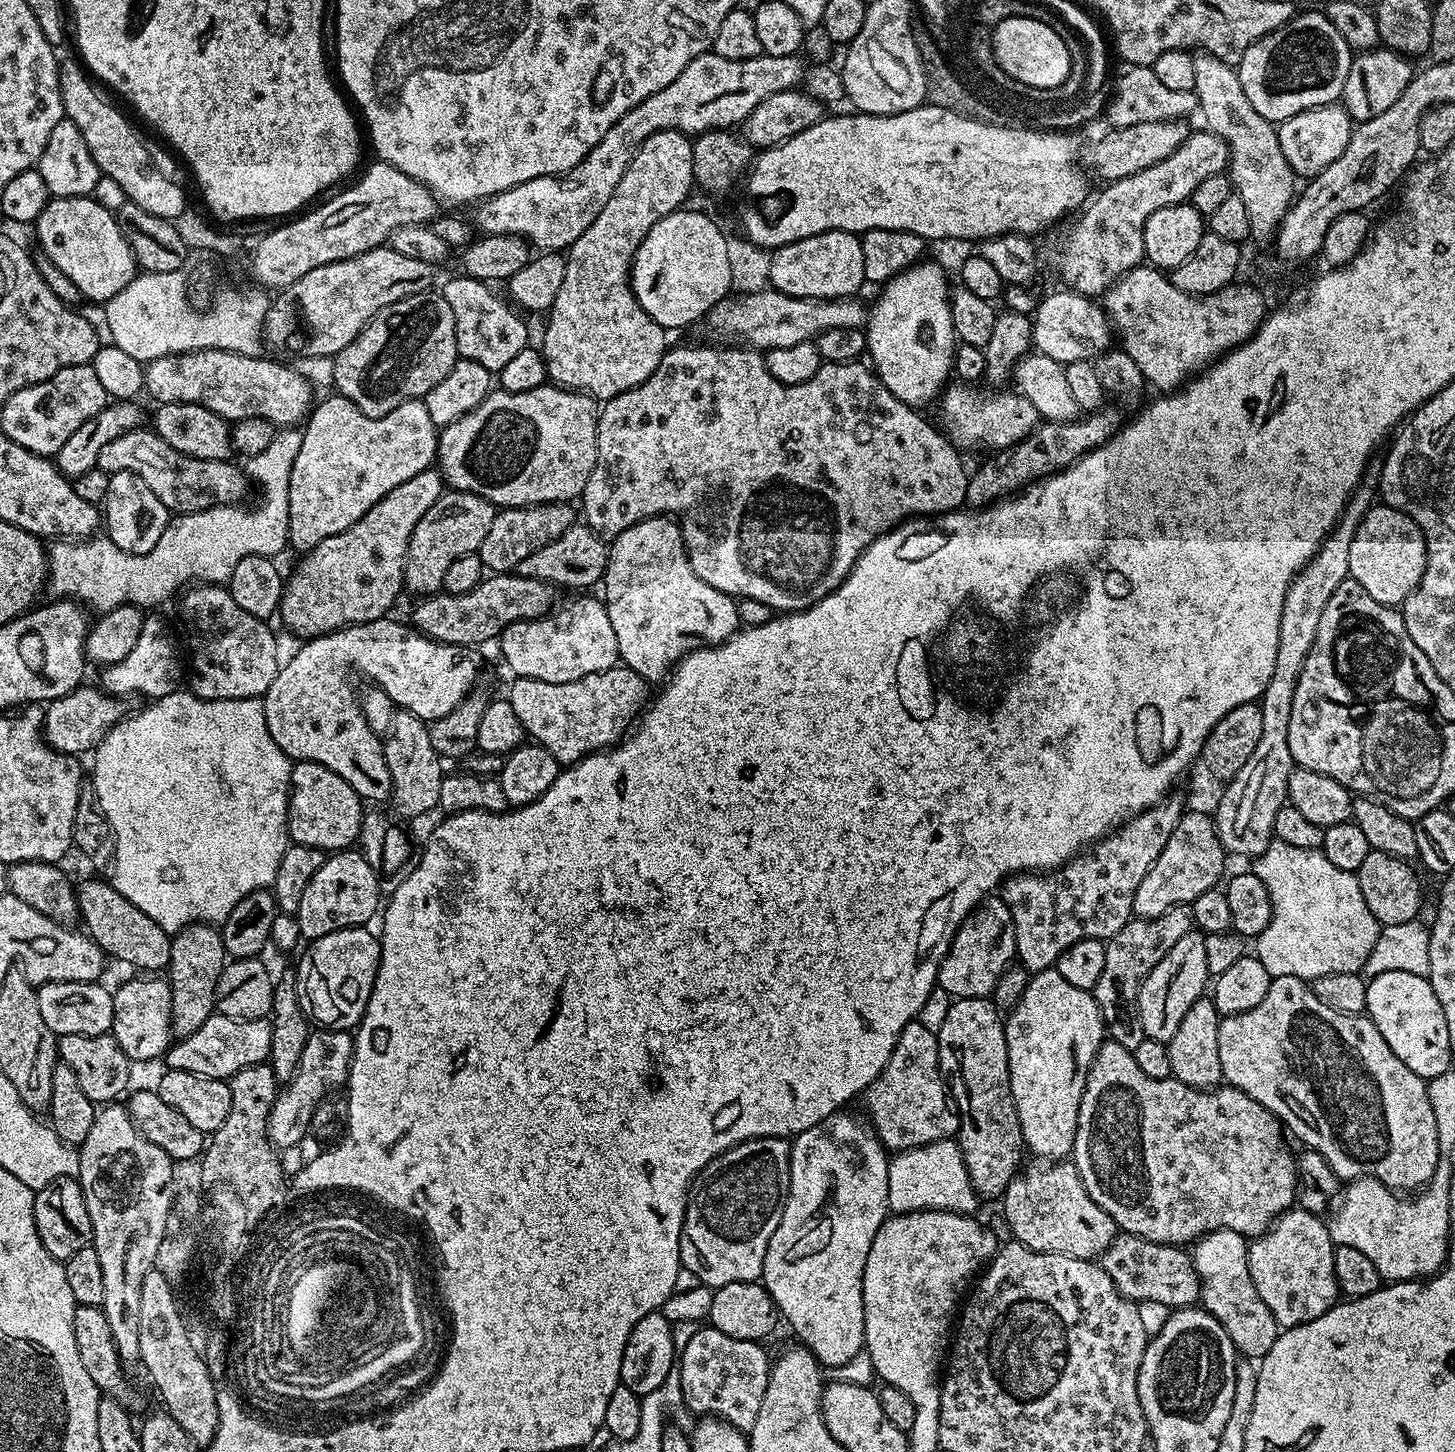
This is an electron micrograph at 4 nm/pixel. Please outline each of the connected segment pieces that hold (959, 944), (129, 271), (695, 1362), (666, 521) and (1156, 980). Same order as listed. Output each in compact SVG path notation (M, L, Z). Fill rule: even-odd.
M996 894L989 895L973 908L954 934L948 953L936 971L939 991L957 1000L991 997L998 978L1002 978L1004 971L1015 960L1014 918L1003 898Z
M58 196L49 199L47 206L42 210L42 214L36 219L34 231L36 231L37 238L40 239L39 251L43 255L48 256L50 262L54 262L54 266L58 266L58 270L62 270L62 274L66 274L66 278L70 278L70 282L74 282L74 286L78 286L78 290L84 295L85 301L91 302L91 300L99 300L99 302L105 302L110 300L137 276L138 265L136 263L136 255L130 250L130 246L118 226L115 211L106 209L105 206L100 205L92 196Z
M700 1326L685 1348L678 1352L678 1367L681 1372L683 1407L697 1412L697 1417L719 1416L721 1420L733 1424L739 1432L748 1434L758 1419L763 1395L766 1394L770 1358L764 1353L763 1343L742 1338L730 1338L722 1330L711 1326Z
M667 515L652 516L648 520L630 526L611 541L608 565L602 581L602 599L606 614L610 614L610 626L614 626L614 638L618 638L618 654L623 667L637 672L649 682L664 682L681 660L699 648L723 644L741 627L737 601L724 592L706 586L688 561L684 550L684 536L679 523Z
M1199 930L1182 934L1170 950L1166 950L1166 958L1150 970L1150 974L1142 982L1138 994L1138 1014L1142 1018L1142 1030L1145 1037L1167 1044L1178 1030L1178 1025L1186 1015L1186 1010L1194 1006L1204 995L1210 984L1210 977L1206 970L1206 942L1205 935Z

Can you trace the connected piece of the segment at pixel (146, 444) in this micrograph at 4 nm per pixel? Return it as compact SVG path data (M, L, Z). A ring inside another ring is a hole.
M137 430L124 432L118 438L102 446L96 467L109 474L114 472L133 472L158 494L158 498L169 510L176 514L201 512L213 506L232 506L244 491L250 487L245 473L235 468L228 460L203 460L182 454L162 442L155 431Z

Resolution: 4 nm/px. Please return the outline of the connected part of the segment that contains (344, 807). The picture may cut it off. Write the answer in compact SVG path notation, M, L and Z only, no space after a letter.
M313 760L293 763L292 782L288 794L288 838L292 844L321 848L325 854L351 849L360 839L360 827L366 815L366 808L363 806L365 807L362 798L354 790L354 786L350 786L346 778L338 778L334 770Z

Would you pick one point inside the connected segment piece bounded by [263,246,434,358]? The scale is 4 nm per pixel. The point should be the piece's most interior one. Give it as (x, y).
(319, 315)

